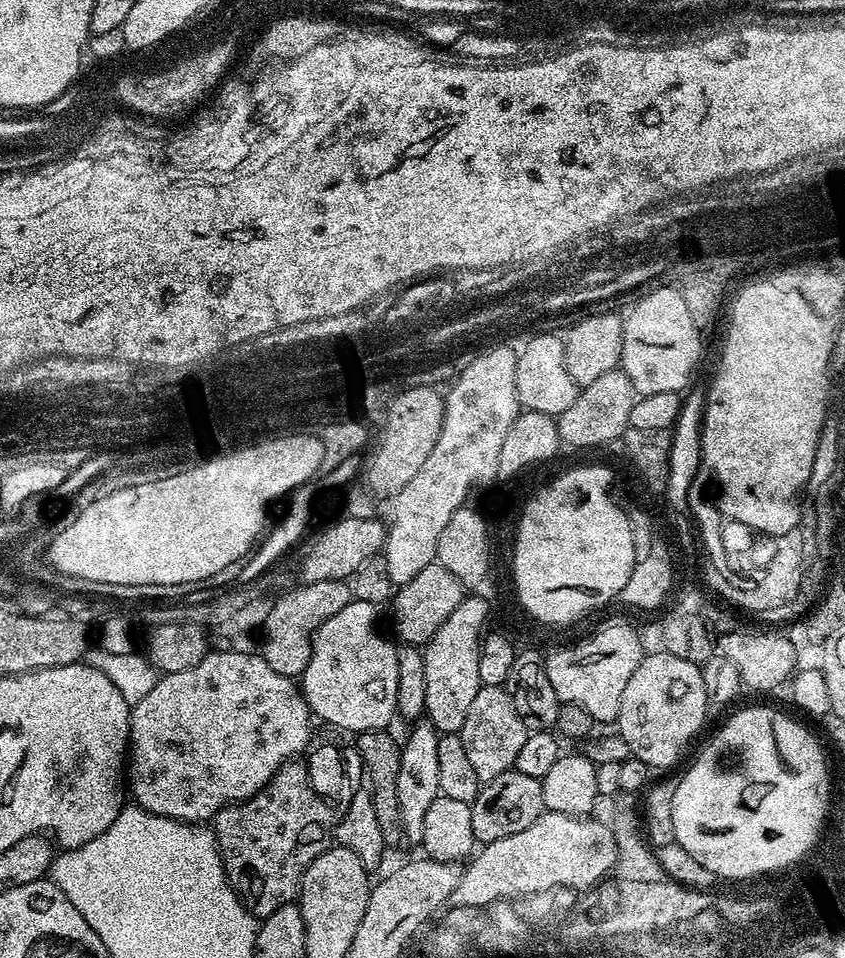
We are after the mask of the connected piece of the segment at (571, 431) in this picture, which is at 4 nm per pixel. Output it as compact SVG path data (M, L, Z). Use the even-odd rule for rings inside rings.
M619 367L602 374L602 378L583 385L577 391L574 403L556 420L561 441L572 448L596 448L611 440L619 441L629 428L630 406L634 406L637 399L638 393L630 378Z

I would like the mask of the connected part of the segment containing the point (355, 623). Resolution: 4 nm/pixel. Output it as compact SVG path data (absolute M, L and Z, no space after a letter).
M352 600L346 606L342 606L342 610L338 610L338 614L334 614L334 618L326 618L326 622L322 622L320 629L316 631L316 637L312 640L312 657L306 666L302 677L302 691L304 701L308 703L308 711L312 713L317 721L325 720L328 724L333 724L336 728L345 728L351 734L359 734L369 732L375 728L387 729L388 723L391 722L392 716L397 715L396 699L398 698L398 658L396 657L397 645L391 644L382 633L376 629L376 612L377 605L370 602L362 602L361 600Z

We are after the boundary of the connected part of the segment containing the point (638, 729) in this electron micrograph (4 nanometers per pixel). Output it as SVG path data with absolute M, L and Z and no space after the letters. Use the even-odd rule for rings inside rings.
M663 650L645 655L638 670L630 674L630 682L626 682L626 690L622 693L622 706L618 717L618 734L629 747L631 755L637 756L648 764L649 769L670 768L672 770L680 760L684 747L695 738L704 724L704 715L710 711L706 698L706 686L702 686L701 665L686 662L686 658L678 658Z

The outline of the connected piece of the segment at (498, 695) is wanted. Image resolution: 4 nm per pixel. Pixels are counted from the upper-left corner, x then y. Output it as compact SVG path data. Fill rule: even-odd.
M485 684L478 690L478 694L474 694L474 703L466 713L466 722L462 722L458 733L481 785L489 784L491 780L498 778L498 774L515 769L518 753L528 734L528 727L522 722L522 718L518 718L518 710L514 710L514 702L507 687L499 684Z

